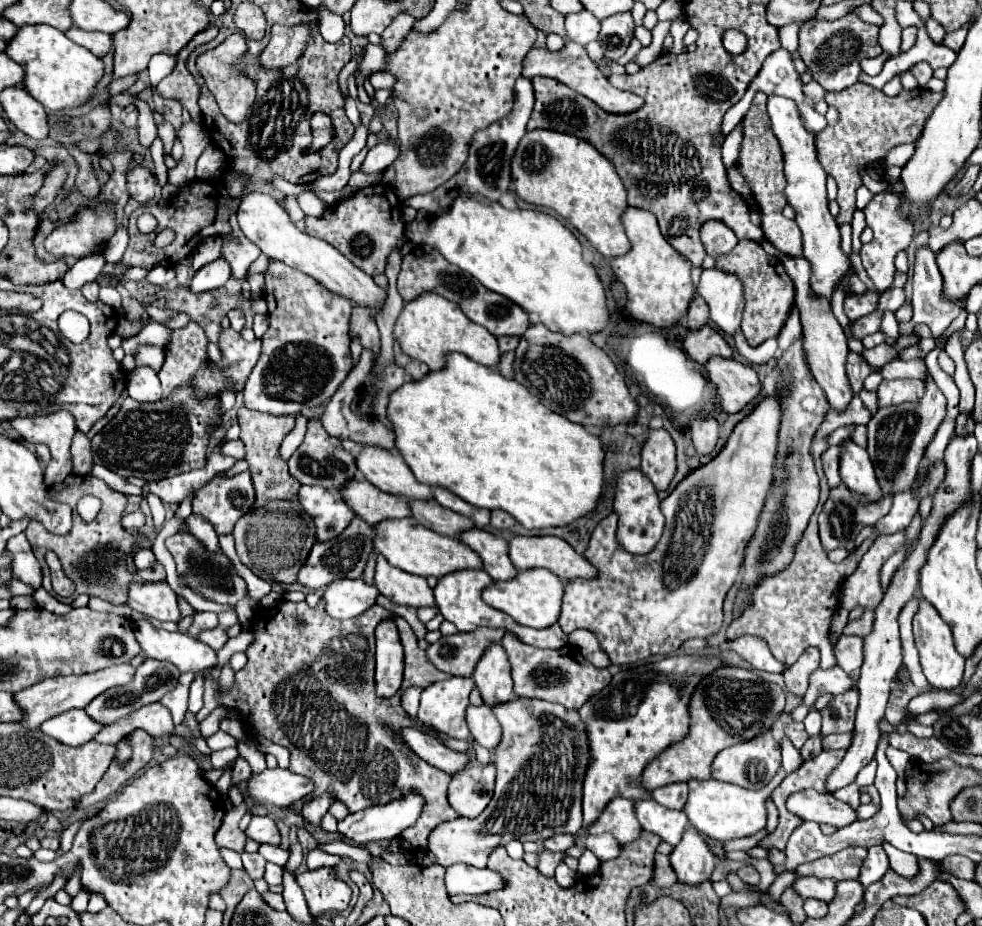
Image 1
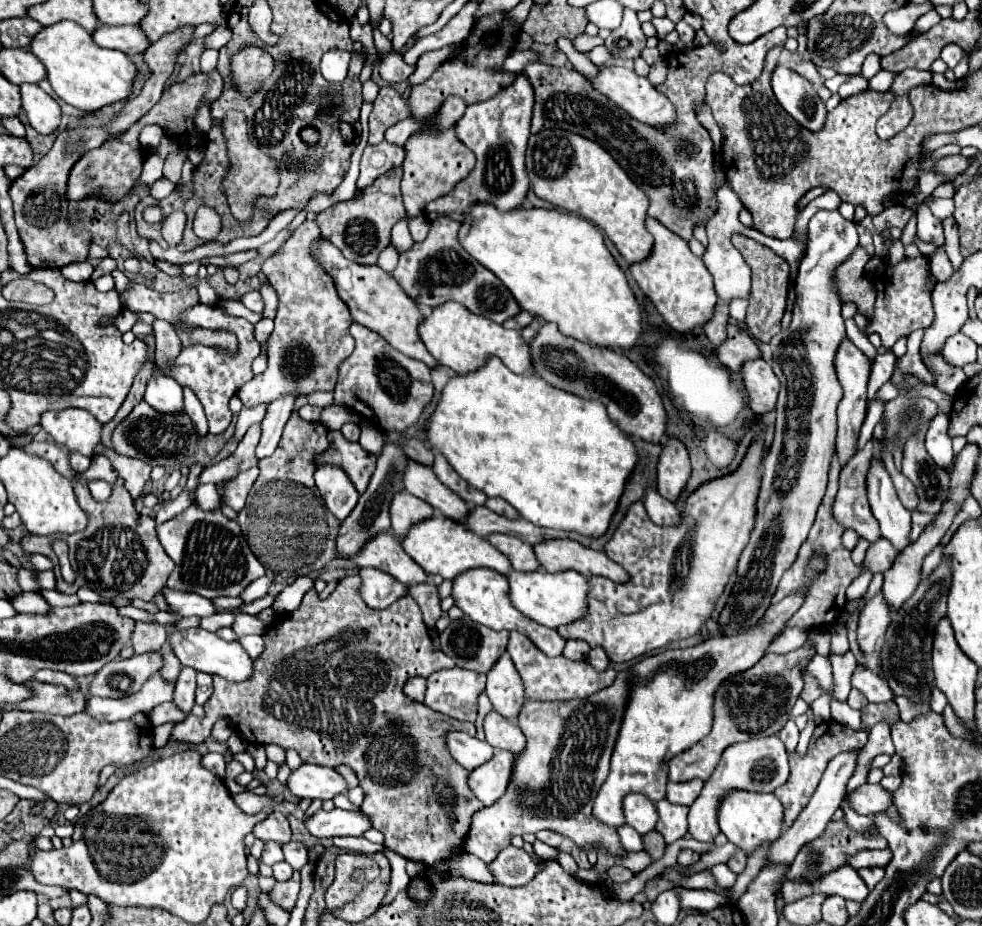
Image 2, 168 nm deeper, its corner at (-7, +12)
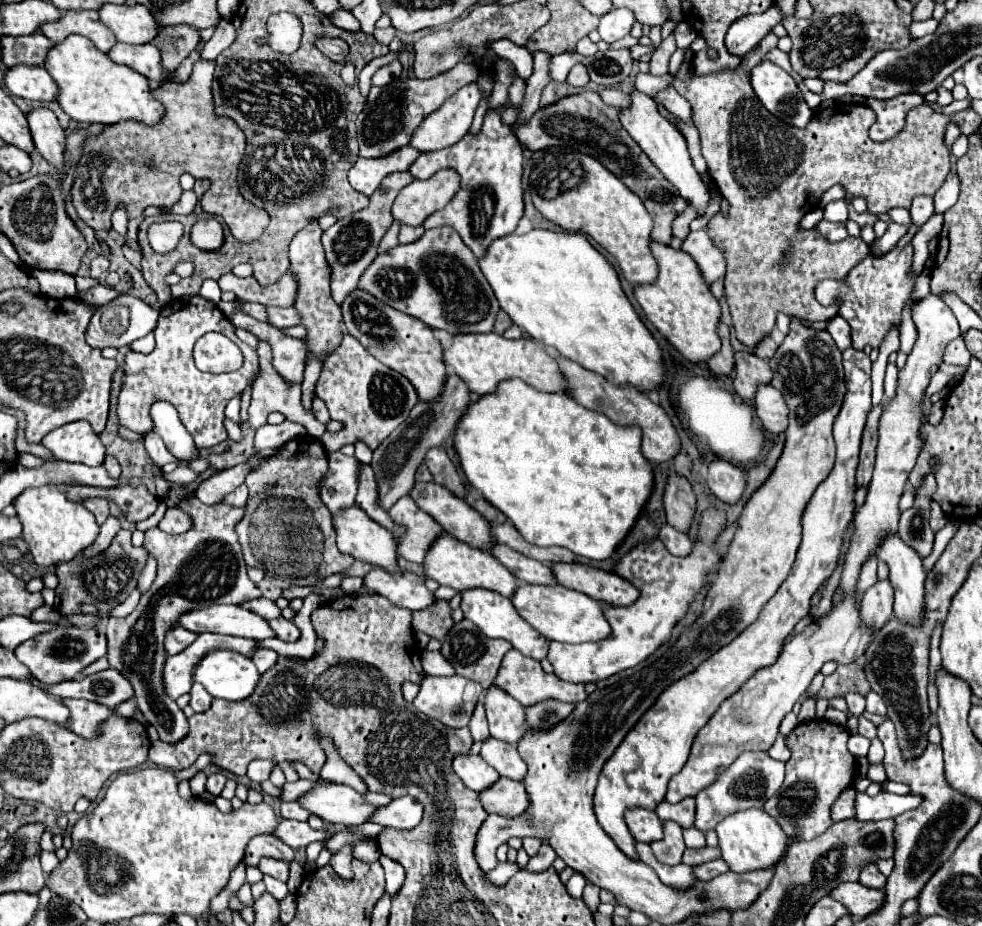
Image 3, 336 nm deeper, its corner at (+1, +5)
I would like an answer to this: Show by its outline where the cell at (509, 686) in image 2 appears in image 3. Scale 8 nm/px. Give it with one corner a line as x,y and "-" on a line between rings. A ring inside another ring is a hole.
491,685
485,691
485,711
487,711
487,721
489,721
489,731
491,737
507,741
507,743
517,743
523,733
525,733
525,711
509,693
497,689
497,685

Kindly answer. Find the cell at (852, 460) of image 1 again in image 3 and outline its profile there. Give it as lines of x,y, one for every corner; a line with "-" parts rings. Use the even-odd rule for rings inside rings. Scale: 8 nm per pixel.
889,533
881,539
877,545
877,559
885,561
889,567
889,581
891,587
895,589
895,607
893,615
905,623
919,625
923,621
923,581
925,581
925,569
923,569
923,559
915,549
909,549
905,541
901,541
899,533

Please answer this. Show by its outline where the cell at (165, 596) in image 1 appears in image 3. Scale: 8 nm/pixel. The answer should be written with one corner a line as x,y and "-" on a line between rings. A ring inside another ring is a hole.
211,605
205,609
193,609
179,617
179,625
193,633
225,633
255,641
273,637
267,619
245,611
239,605

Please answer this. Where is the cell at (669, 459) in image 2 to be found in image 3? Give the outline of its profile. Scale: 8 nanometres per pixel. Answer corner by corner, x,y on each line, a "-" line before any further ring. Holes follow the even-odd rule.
669,475
663,493
667,523
679,531
687,531
695,513
695,495
691,483
683,475

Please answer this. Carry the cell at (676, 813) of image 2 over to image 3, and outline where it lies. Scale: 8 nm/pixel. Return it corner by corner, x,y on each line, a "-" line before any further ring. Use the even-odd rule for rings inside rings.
663,821
663,833
665,833
665,837
661,841
651,843
655,857
667,865
681,863
681,855
685,851
681,825
677,825
675,821

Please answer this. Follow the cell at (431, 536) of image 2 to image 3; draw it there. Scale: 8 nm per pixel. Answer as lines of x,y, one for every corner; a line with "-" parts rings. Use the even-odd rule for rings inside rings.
445,531
427,549
427,555
423,561
423,571
425,571
427,579
435,579
439,585
453,587
455,591
483,587
483,589
497,591
505,597
511,597
517,587
517,579
487,549
475,549
463,541
457,541
455,537
451,537

